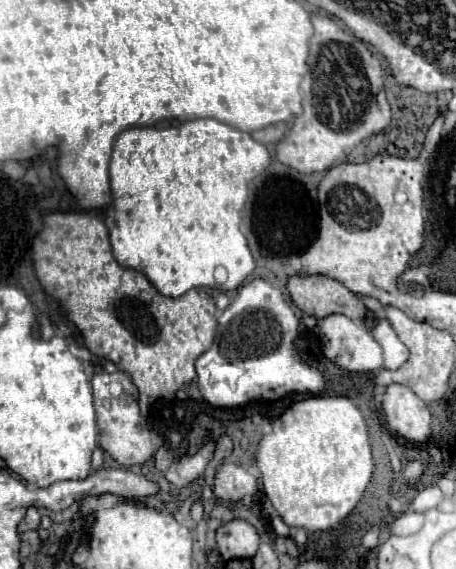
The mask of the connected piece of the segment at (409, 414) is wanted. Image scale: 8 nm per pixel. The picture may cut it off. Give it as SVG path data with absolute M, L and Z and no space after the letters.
M391 384L383 396L389 428L411 442L425 442L431 434L429 406L401 384Z

